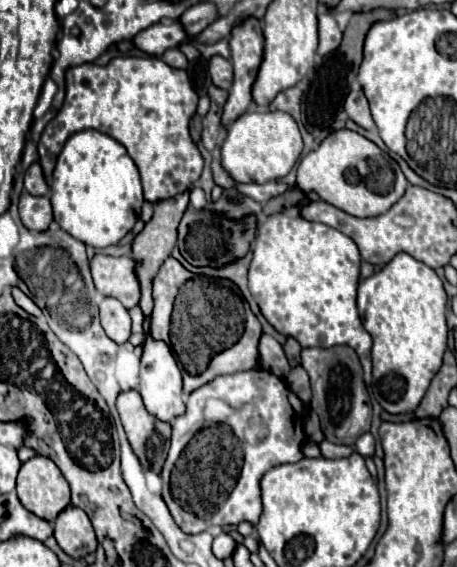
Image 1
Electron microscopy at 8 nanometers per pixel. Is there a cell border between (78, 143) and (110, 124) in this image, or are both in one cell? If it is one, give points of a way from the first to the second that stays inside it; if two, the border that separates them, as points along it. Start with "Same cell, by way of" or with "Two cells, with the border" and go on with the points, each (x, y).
Two cells, with the border (53, 174), (57, 158), (65, 142), (73, 134), (83, 130), (93, 129), (103, 132), (103, 134), (108, 134), (125, 147), (127, 154), (131, 158)

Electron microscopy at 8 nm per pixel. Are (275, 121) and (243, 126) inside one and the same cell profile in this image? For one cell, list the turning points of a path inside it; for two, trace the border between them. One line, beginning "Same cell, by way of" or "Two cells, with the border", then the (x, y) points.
Same cell, by way of (259, 125)

